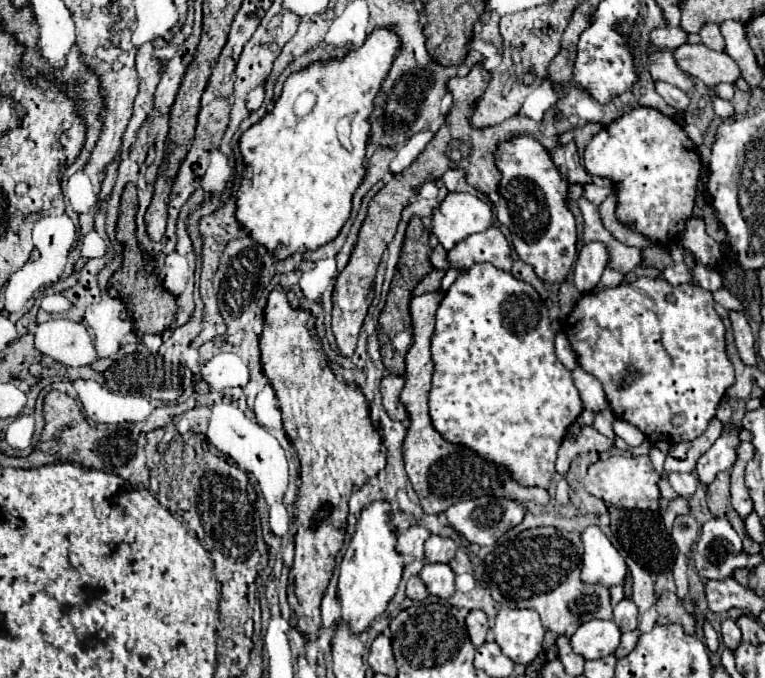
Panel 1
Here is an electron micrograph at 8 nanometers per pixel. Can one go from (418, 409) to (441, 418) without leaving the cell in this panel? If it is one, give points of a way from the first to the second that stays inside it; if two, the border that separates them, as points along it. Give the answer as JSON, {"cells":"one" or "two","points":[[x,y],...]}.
{"cells":"two","points":[[432,357],[434,371],[428,402],[432,424],[436,428],[437,433],[440,433],[448,442],[467,446],[481,456]]}

